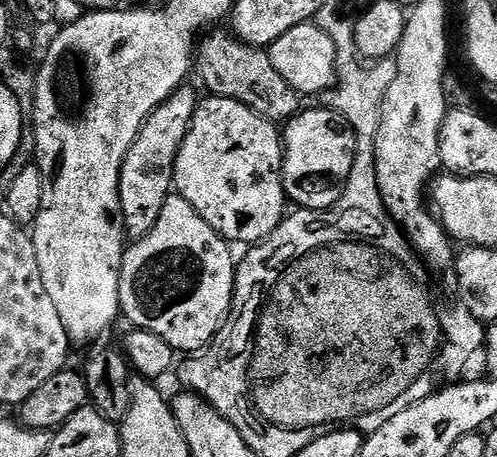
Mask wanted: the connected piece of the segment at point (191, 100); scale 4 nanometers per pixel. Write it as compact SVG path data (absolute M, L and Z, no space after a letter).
M191 85L179 87L154 109L154 113L150 113L150 117L146 117L138 137L134 137L134 145L130 145L120 170L120 218L129 240L148 236L168 196L173 194L174 165L182 149L182 141L186 141L186 133L194 121L197 106L198 94L195 89Z

